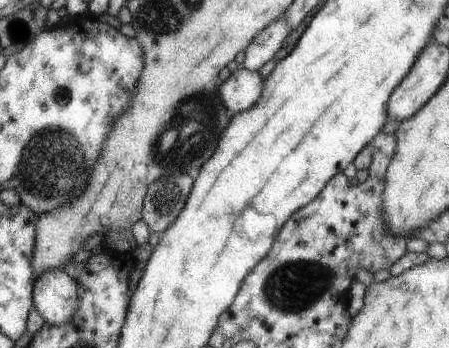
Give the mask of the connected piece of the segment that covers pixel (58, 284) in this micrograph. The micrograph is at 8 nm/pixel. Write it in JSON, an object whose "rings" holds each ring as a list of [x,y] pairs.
{"rings":[[[50,268],[34,280],[34,307],[50,325],[60,325],[70,320],[76,311],[77,282],[62,268]]]}

